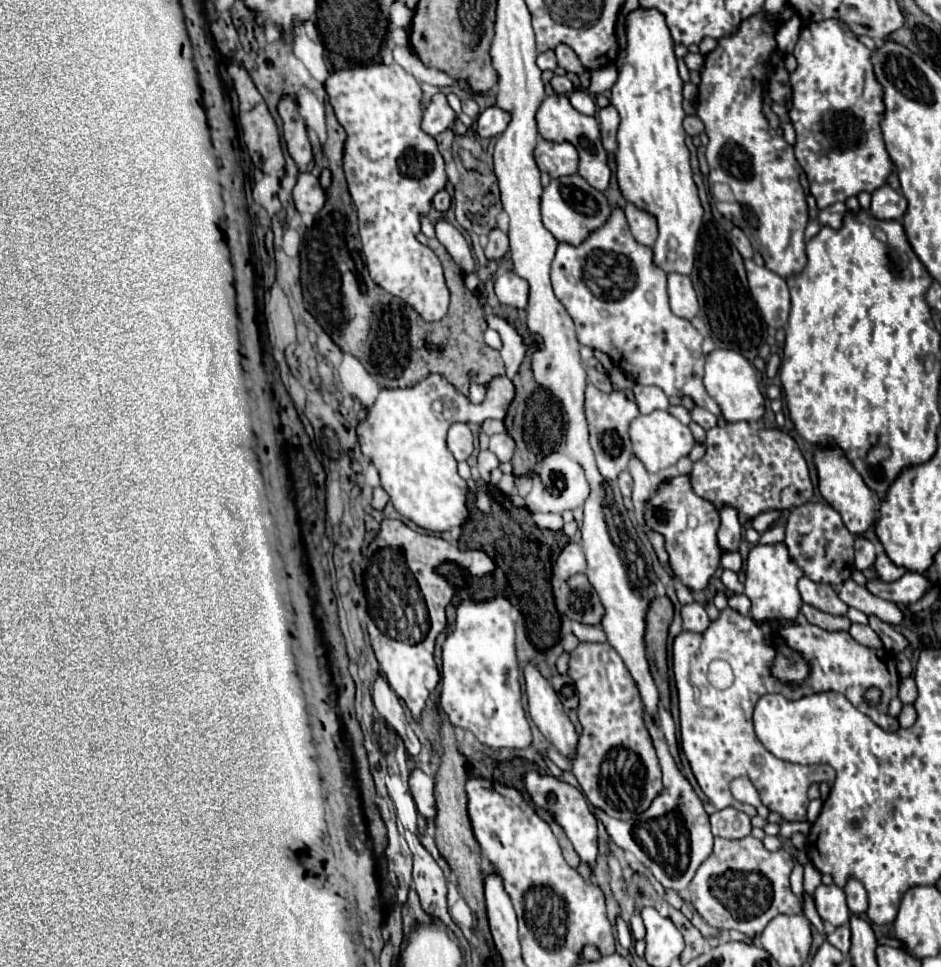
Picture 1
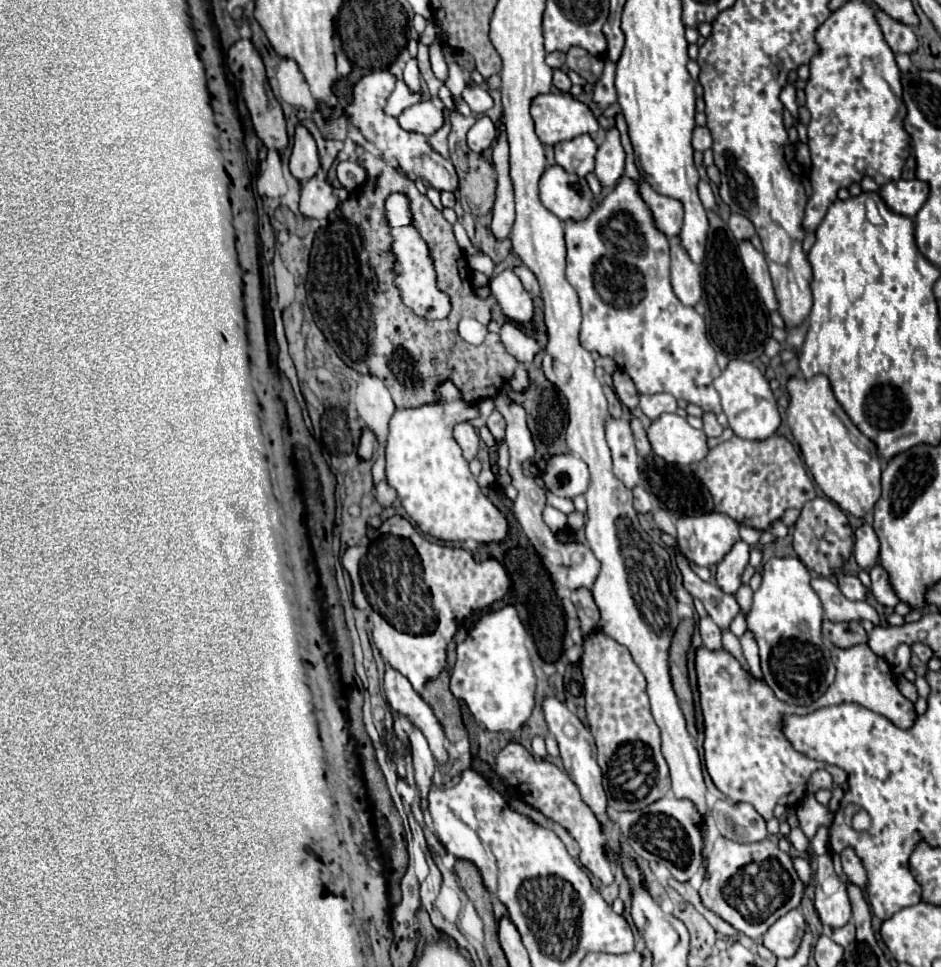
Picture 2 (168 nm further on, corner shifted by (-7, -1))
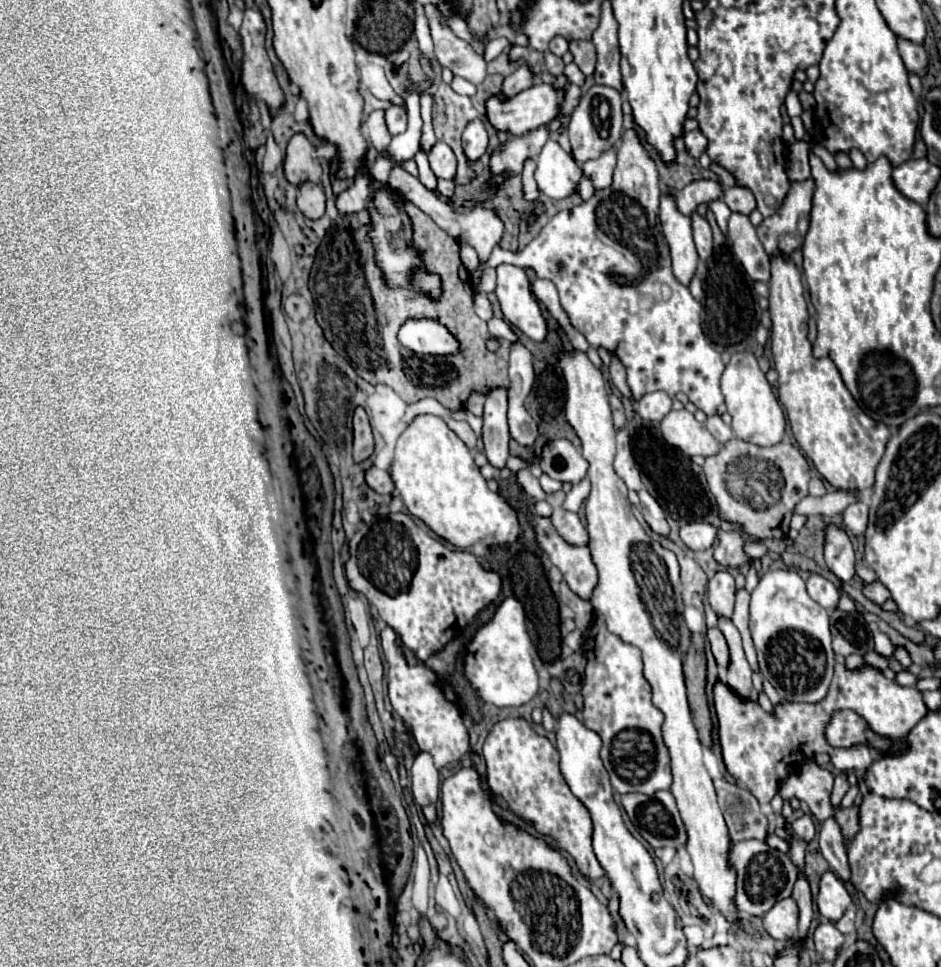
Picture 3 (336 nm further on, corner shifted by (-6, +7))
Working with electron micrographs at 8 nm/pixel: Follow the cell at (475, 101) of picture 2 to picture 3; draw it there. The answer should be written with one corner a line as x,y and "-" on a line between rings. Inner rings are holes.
423,5
423,9
425,9
425,17
429,21
431,37
435,43
435,57
441,63
441,67
447,67
453,71
453,75
459,75
479,85
487,77
487,63
483,55
477,55
467,41
459,39
449,29
437,5

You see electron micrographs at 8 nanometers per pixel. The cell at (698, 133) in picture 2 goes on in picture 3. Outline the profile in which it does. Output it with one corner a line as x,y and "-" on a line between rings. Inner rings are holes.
699,129
685,133
685,135
683,135
683,141
685,141
687,153
689,153
691,157
695,157
695,159
707,149
707,139
705,139
705,135
703,135

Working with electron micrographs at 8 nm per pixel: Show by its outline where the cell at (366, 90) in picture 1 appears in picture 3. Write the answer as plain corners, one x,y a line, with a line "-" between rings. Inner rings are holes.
437,143
429,151
429,163
439,179
453,179
455,177
455,155
447,143

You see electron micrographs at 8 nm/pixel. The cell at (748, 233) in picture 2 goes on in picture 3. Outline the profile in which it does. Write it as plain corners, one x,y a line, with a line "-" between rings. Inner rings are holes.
741,185
727,189
723,201
729,205
731,211
739,211
739,213
745,213
745,215
749,215
755,209
753,193
747,187
741,187

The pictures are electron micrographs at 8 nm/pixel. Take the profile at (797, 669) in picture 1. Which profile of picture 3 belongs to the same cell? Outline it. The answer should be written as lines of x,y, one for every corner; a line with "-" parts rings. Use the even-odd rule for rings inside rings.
771,569
751,593
749,629
757,649
761,675
791,703
819,703
825,699
835,665
831,649
829,613
805,591
795,569

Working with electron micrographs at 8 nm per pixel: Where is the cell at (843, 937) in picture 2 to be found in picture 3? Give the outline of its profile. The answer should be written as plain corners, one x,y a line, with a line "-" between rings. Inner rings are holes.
851,905
851,907
845,911
845,915
837,921
837,929
839,929
843,935
855,931
855,907
853,907
853,905

